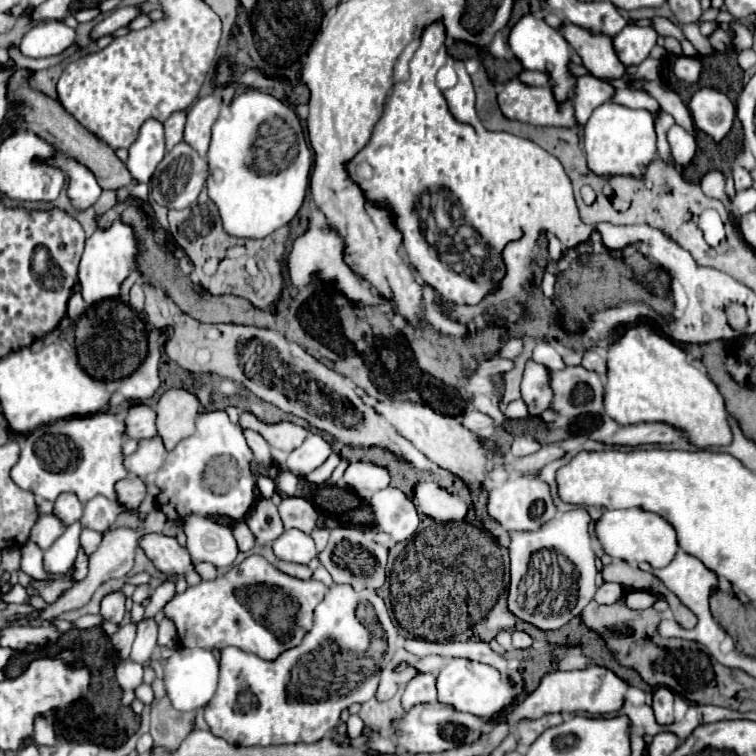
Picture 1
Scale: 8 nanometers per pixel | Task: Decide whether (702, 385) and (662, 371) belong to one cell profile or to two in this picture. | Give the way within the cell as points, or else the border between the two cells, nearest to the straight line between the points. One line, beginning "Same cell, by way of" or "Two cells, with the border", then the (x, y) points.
Same cell, by way of (682, 377)

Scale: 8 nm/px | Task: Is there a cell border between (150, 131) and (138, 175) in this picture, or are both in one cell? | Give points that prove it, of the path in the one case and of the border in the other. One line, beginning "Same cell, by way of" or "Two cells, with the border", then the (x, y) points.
Same cell, by way of (138, 166)

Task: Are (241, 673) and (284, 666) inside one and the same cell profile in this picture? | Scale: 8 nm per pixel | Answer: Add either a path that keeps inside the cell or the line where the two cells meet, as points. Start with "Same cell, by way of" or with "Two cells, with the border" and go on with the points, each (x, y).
Same cell, by way of (271, 685)

